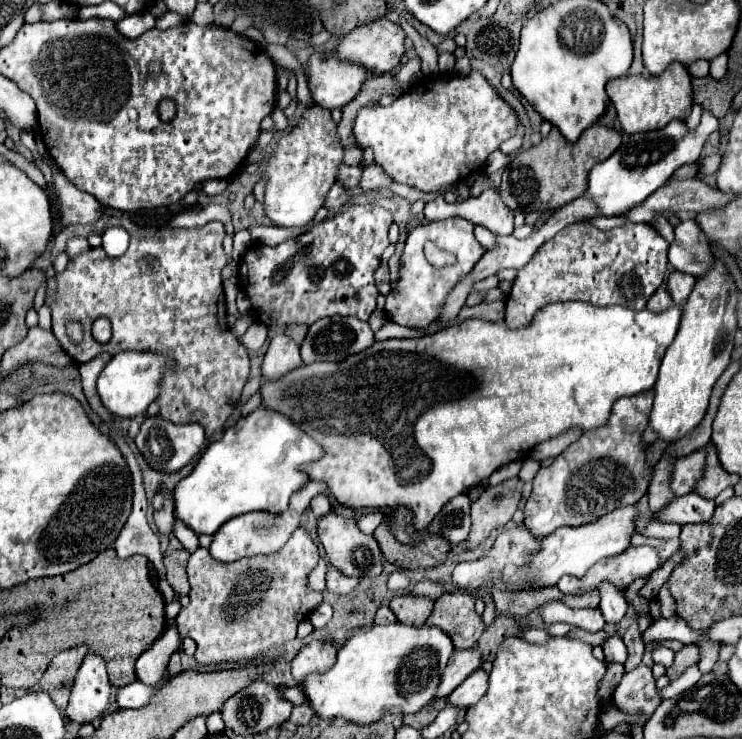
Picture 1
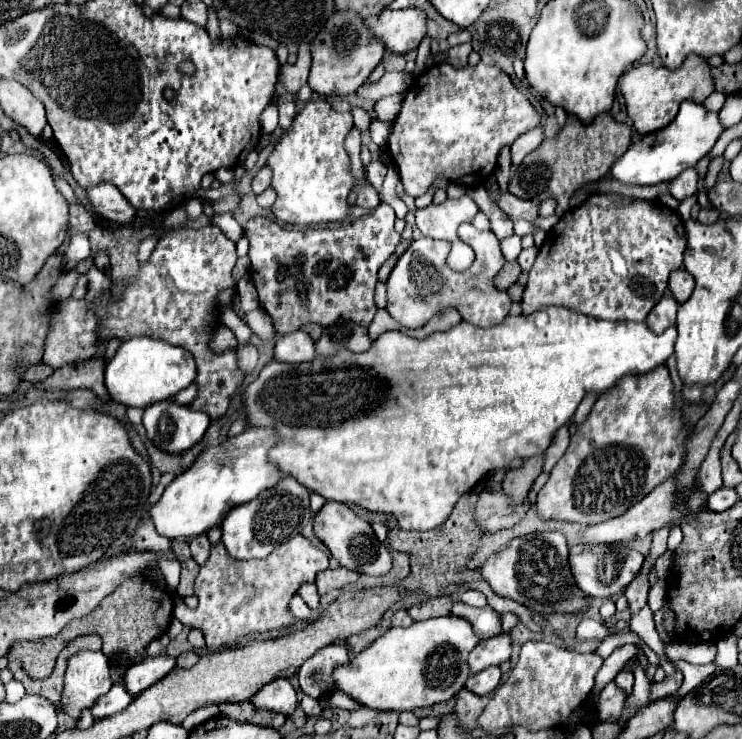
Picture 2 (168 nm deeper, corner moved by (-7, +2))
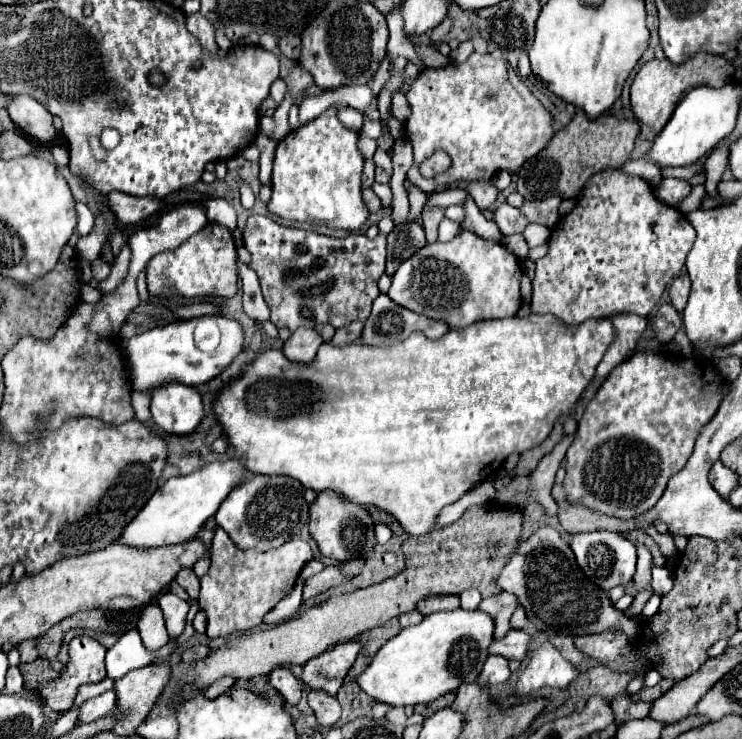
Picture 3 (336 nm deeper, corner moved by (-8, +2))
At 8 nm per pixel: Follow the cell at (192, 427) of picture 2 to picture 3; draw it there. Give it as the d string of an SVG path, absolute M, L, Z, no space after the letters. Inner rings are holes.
M167 386L151 396L153 422L167 434L191 434L205 416L201 394L191 386Z

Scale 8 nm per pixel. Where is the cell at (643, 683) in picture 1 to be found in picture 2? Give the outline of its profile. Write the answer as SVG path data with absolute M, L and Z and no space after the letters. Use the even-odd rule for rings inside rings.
M614 682L606 684L596 702L596 718L600 722L618 722L620 708L624 706L624 698L626 694Z

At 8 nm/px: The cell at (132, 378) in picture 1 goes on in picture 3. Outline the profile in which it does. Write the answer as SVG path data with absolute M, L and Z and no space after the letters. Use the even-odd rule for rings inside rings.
M201 316L201 318L193 318L189 322L170 323L161 328L139 332L133 338L123 342L123 352L127 356L127 370L129 370L129 380L131 380L133 392L153 392L159 386L165 386L169 382L179 382L179 384L193 386L193 388L201 386L201 384L213 380L215 376L219 376L241 350L243 350L241 324L231 318L225 318L225 316Z

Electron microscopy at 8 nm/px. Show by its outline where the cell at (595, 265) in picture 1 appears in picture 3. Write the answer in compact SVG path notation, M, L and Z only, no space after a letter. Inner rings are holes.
M605 170L595 174L587 184L585 184L585 194L583 198L577 202L577 206L563 216L557 226L551 232L549 238L549 252L535 262L537 270L535 270L535 278L533 278L533 298L531 298L531 312L533 314L555 314L559 320L567 322L567 324L581 324L583 320L589 318L611 318L617 314L637 314L637 316L649 316L653 312L653 308L657 306L661 294L665 292L667 284L681 272L681 268L685 266L685 258L689 254L689 250L693 248L695 242L695 228L687 222L685 214L679 212L673 206L663 204L661 200L657 200L657 196L653 194L653 190L647 186L647 182L643 178L633 178L623 174L621 170Z

